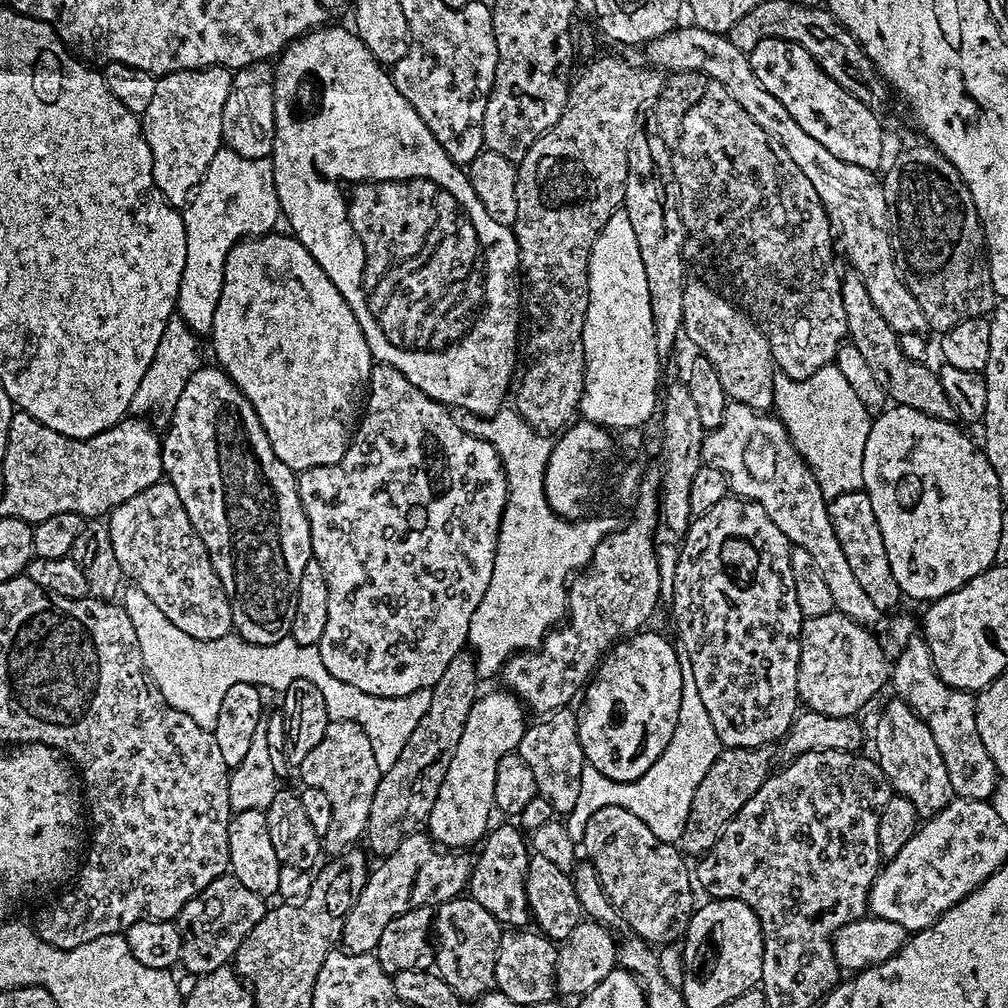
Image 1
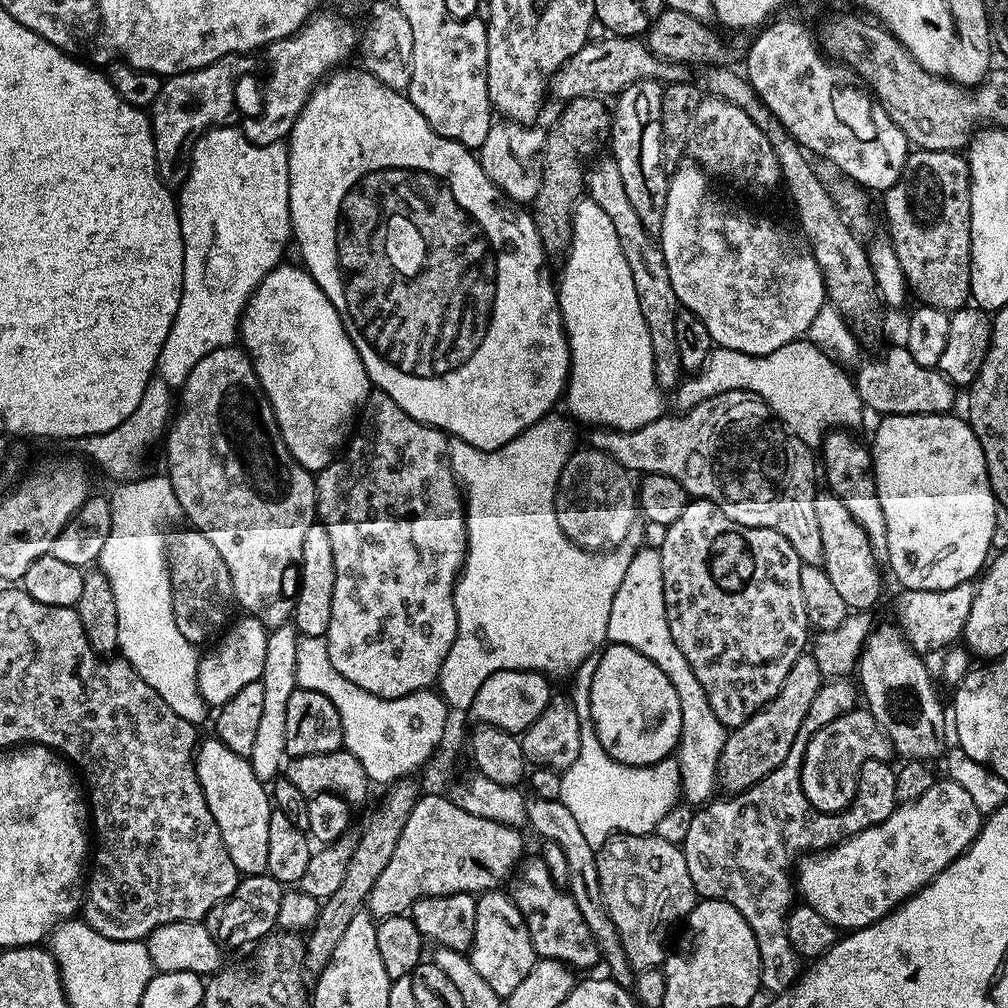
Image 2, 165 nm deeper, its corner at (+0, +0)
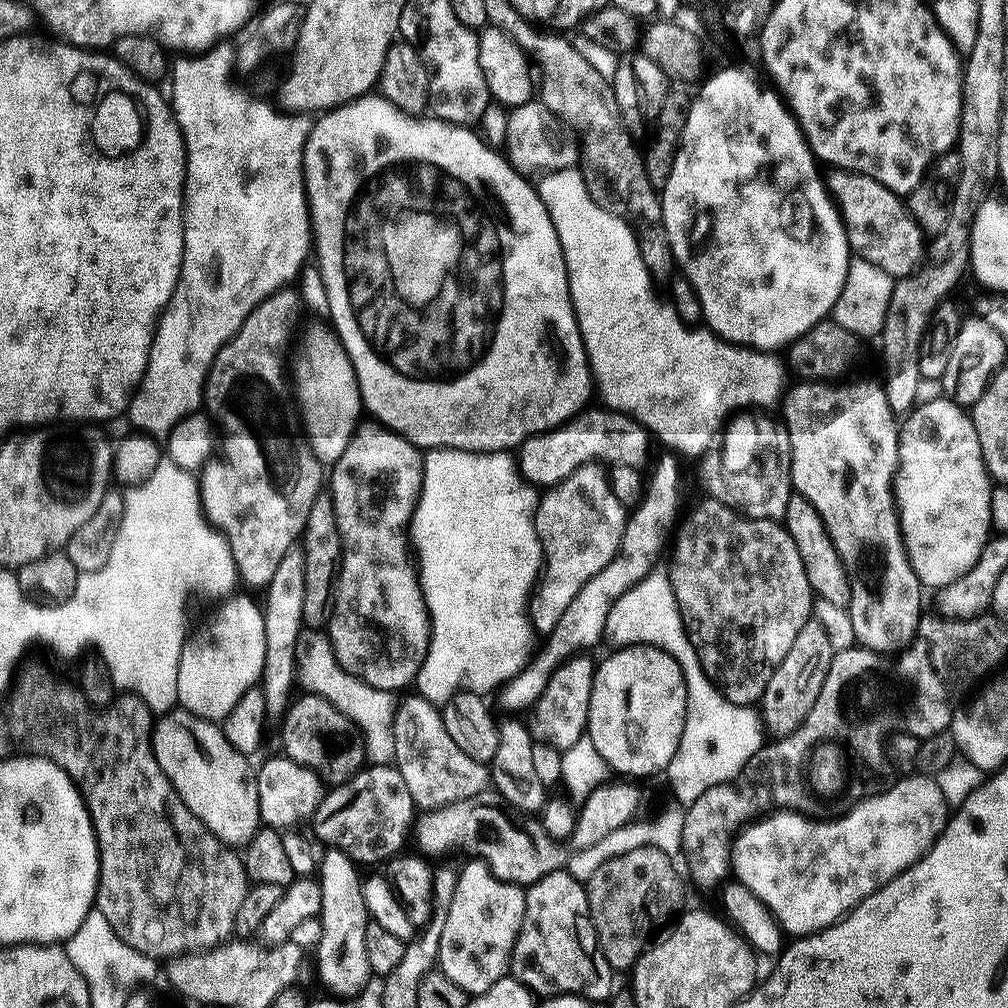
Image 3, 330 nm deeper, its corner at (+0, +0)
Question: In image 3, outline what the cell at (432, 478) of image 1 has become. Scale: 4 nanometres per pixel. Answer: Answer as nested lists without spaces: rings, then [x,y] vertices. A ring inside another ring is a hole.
[[[371,422],[372,424],[357,423],[356,431],[352,433],[350,442],[346,446],[346,450],[342,450],[342,458],[338,458],[338,462],[331,465],[330,468],[330,484],[332,480],[332,492],[330,491],[330,499],[334,506],[334,514],[338,522],[338,530],[340,531],[340,546],[342,549],[342,559],[338,569],[338,579],[336,582],[336,590],[332,602],[332,617],[328,619],[328,627],[326,635],[328,641],[332,644],[332,649],[336,655],[336,661],[341,664],[350,674],[354,674],[362,682],[366,682],[370,686],[374,686],[383,692],[399,693],[399,688],[404,688],[415,681],[416,675],[420,672],[422,662],[428,653],[428,643],[432,637],[432,622],[428,619],[428,607],[424,601],[424,592],[420,588],[420,573],[415,567],[408,568],[408,556],[410,560],[410,532],[409,525],[412,522],[412,512],[416,509],[416,501],[420,499],[420,487],[424,481],[424,457],[421,449],[411,444],[405,436],[399,436],[390,428],[385,428],[379,422]]]

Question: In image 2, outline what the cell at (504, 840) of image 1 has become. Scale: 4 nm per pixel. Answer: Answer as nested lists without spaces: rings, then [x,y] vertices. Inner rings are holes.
[[[539,855],[530,856],[521,859],[511,877],[510,895],[530,930],[530,942],[537,957],[557,960],[559,964],[566,964],[572,970],[592,968],[596,963],[599,965],[602,960],[600,947],[590,934],[590,926],[586,926],[582,918],[582,910],[578,910],[578,902],[574,902],[571,894],[556,884],[554,878],[550,878],[546,862]]]

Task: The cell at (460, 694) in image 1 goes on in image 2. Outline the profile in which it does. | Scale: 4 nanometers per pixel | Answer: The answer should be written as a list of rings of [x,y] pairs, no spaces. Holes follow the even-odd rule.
[[[405,778],[396,781],[387,789],[384,801],[376,808],[376,813],[368,822],[368,829],[359,833],[354,858],[350,858],[350,866],[346,869],[346,878],[342,878],[342,886],[330,894],[328,900],[320,905],[320,913],[315,924],[307,933],[304,943],[304,974],[314,982],[326,970],[330,958],[334,958],[334,950],[342,938],[343,932],[350,926],[354,914],[358,914],[366,904],[370,890],[374,890],[374,882],[378,882],[382,870],[386,870],[386,862],[390,862],[390,854],[394,854],[394,846],[402,834],[402,826],[406,826],[406,818],[410,818],[410,810],[414,810],[418,799],[415,779]]]

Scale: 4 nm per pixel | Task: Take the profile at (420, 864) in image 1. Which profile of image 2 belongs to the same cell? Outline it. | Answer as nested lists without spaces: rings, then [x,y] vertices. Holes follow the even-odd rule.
[[[444,794],[421,795],[414,810],[410,810],[410,818],[406,818],[406,826],[402,826],[402,834],[398,837],[398,844],[394,846],[394,854],[390,854],[386,870],[382,870],[378,882],[374,882],[374,890],[370,890],[366,901],[367,911],[377,921],[405,915],[412,903],[424,896],[449,896],[459,892],[479,894],[499,889],[500,883],[509,879],[525,855],[520,828],[499,824],[490,818],[478,818],[478,814],[462,810],[455,799],[447,800],[446,797]]]

